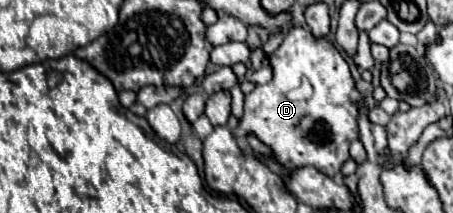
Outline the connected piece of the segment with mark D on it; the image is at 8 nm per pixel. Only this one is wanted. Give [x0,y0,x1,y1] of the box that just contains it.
[235,27,363,177]

